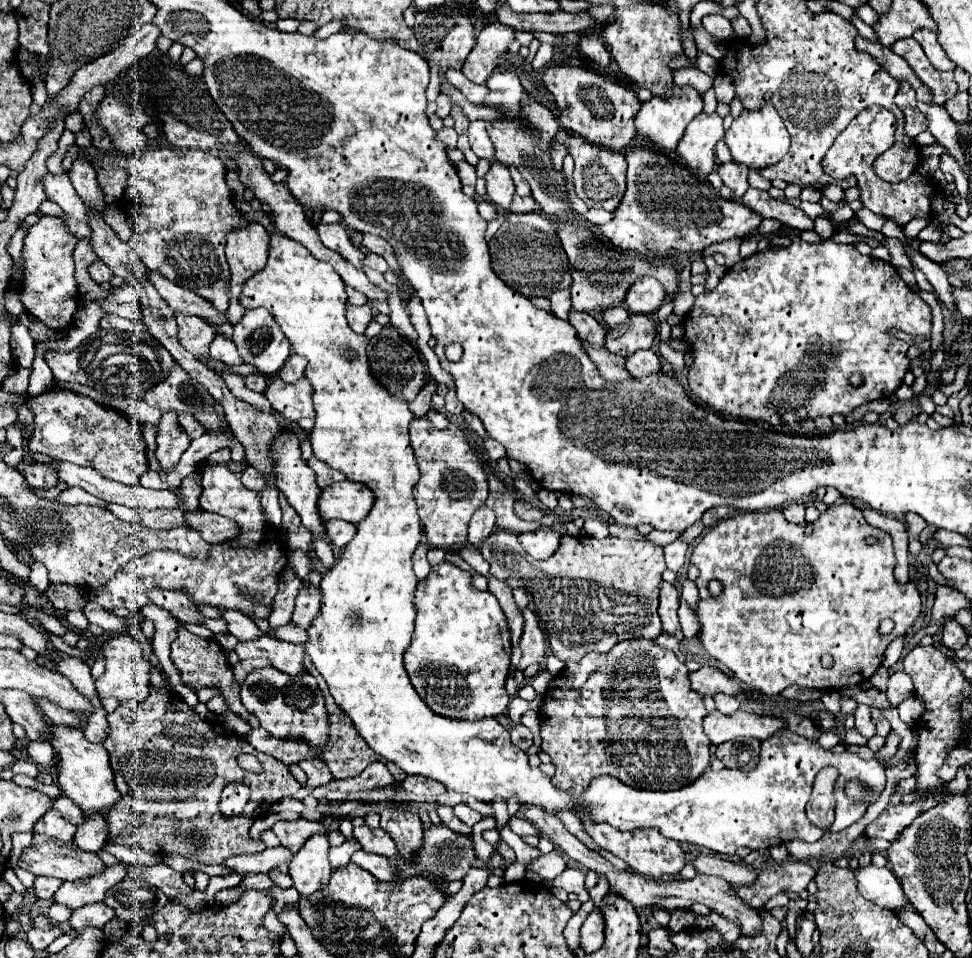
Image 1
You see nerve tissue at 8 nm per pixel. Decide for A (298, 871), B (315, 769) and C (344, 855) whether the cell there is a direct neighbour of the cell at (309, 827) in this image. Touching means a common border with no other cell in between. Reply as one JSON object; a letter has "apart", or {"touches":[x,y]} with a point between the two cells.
{"A":{"touches":[308,838]},"B":"apart","C":"apart"}

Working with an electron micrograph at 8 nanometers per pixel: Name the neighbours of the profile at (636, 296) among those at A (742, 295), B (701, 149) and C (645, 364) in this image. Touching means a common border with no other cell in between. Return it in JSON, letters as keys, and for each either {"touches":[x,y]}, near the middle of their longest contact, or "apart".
{"A":"apart","B":"apart","C":"apart"}

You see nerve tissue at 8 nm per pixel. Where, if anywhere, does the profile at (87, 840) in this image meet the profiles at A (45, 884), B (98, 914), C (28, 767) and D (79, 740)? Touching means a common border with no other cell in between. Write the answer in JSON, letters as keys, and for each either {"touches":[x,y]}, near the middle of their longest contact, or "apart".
{"A":"apart","B":"apart","C":"apart","D":{"touches":[95,813]}}

